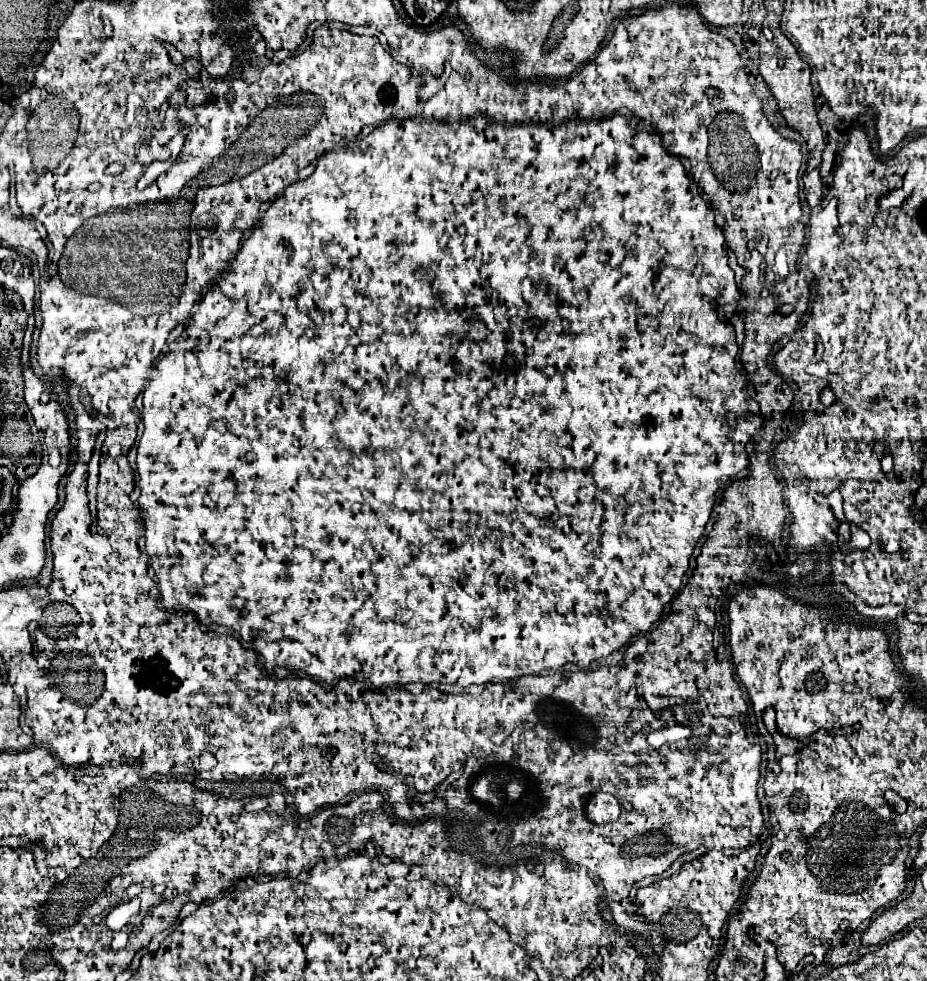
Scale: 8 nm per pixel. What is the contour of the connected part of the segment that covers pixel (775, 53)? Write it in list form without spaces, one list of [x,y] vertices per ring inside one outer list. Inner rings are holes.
[[[769,30],[771,38],[765,36],[765,32],[761,32],[759,36],[759,72],[763,76],[763,80],[767,82],[767,86],[771,88],[773,96],[777,98],[779,110],[785,116],[787,124],[797,130],[799,134],[817,134],[819,122],[817,122],[817,110],[815,110],[815,102],[813,102],[813,92],[811,92],[811,82],[809,82],[809,74],[811,68],[807,62],[801,60],[801,56],[797,54],[797,48],[791,44],[791,40],[781,32],[781,30]]]

